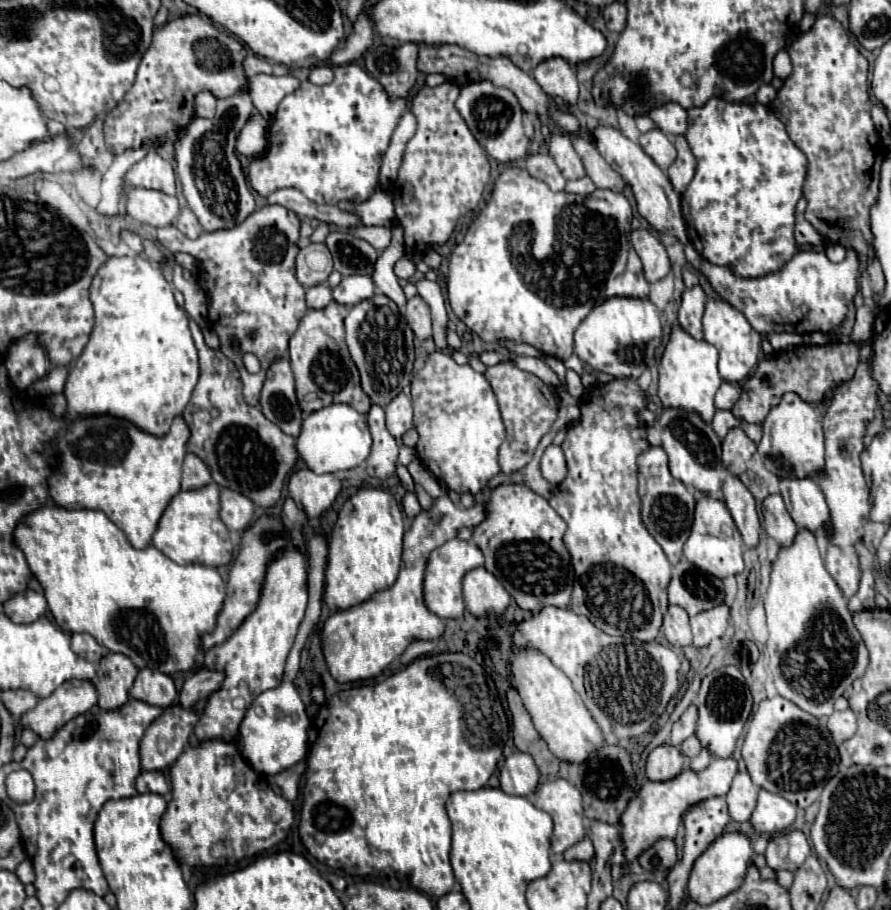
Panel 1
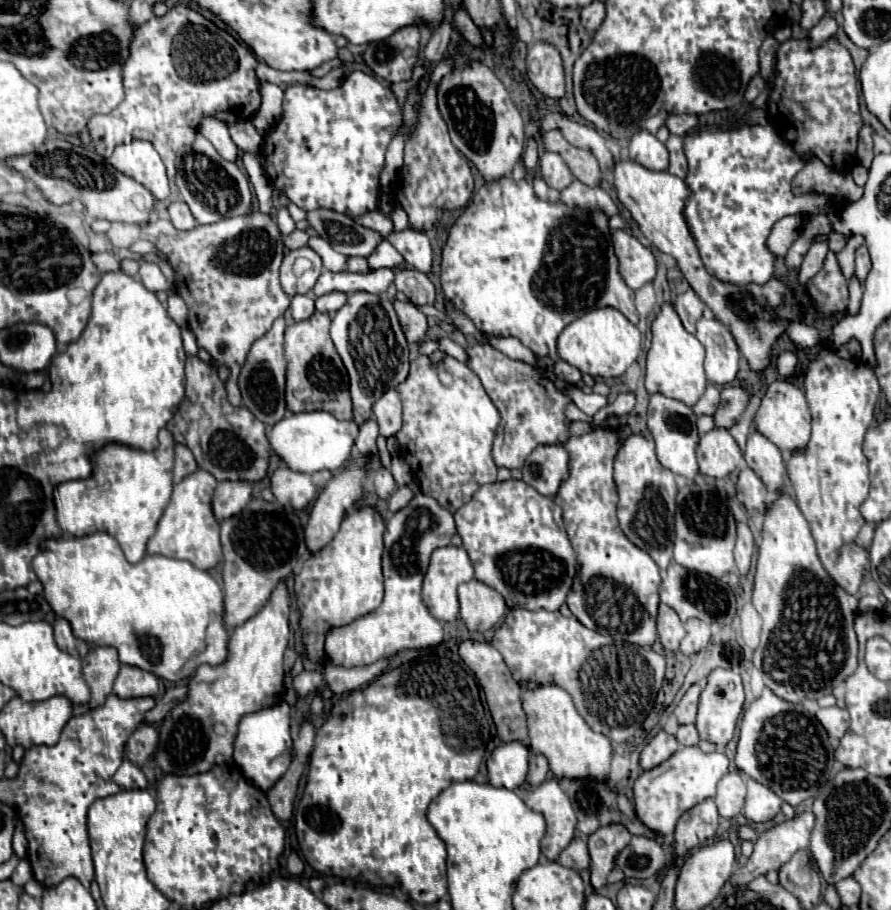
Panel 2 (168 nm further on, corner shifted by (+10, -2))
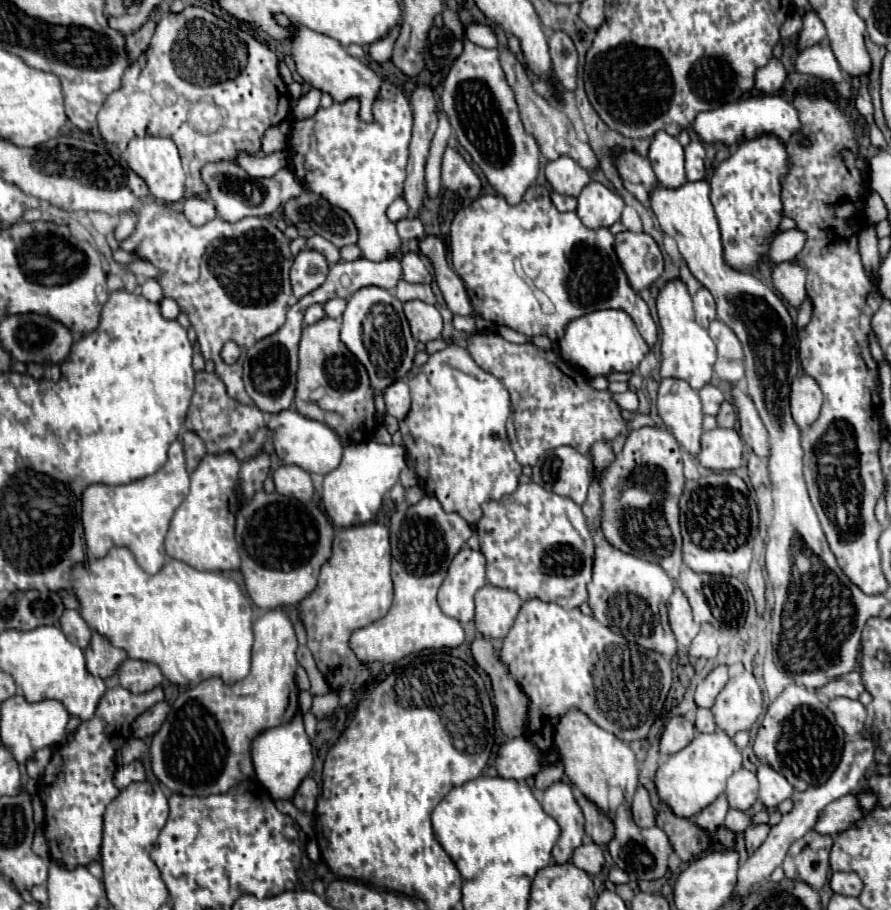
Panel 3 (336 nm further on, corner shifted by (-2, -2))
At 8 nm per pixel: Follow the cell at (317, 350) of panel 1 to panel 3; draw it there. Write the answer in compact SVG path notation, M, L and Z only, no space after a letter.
M324 316L312 326L302 330L300 340L300 368L296 388L296 410L312 420L324 420L332 424L344 444L370 440L376 430L374 392L366 368L352 356L352 352L340 340L340 320Z

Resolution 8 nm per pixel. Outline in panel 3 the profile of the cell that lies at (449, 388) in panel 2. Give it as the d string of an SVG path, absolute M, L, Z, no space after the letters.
M450 344L442 352L430 356L424 366L412 368L408 374L408 386L412 394L412 408L404 422L400 422L400 434L408 452L408 462L414 466L422 486L426 482L446 512L458 512L470 524L476 524L482 516L482 502L500 500L512 494L518 486L522 466L516 462L506 436L506 420L510 416L510 396L498 378L484 372L468 354L468 350Z

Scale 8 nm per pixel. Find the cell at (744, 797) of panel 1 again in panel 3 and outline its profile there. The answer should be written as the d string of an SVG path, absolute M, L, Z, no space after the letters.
M744 768L734 772L728 778L726 796L728 796L730 808L740 810L740 812L748 812L754 806L754 802L758 800L758 780L756 780L756 774L748 772Z

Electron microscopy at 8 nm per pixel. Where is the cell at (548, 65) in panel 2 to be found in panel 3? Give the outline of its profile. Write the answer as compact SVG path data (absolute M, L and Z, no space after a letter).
M554 32L548 38L548 48L550 48L550 56L552 56L556 82L564 90L574 90L576 88L578 54L576 54L576 48L574 48L570 36L564 32Z

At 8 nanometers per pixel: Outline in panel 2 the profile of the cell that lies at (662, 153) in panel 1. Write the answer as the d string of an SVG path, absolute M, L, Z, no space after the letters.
M640 130L632 136L630 158L648 170L668 170L668 150L648 130Z

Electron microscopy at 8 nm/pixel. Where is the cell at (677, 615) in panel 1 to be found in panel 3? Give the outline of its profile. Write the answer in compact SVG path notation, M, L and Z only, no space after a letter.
M676 588L668 600L668 620L670 620L670 628L676 636L676 642L680 646L688 646L700 630L700 626L694 624L694 620L692 620L690 604L688 604L686 596L680 592L680 588Z

